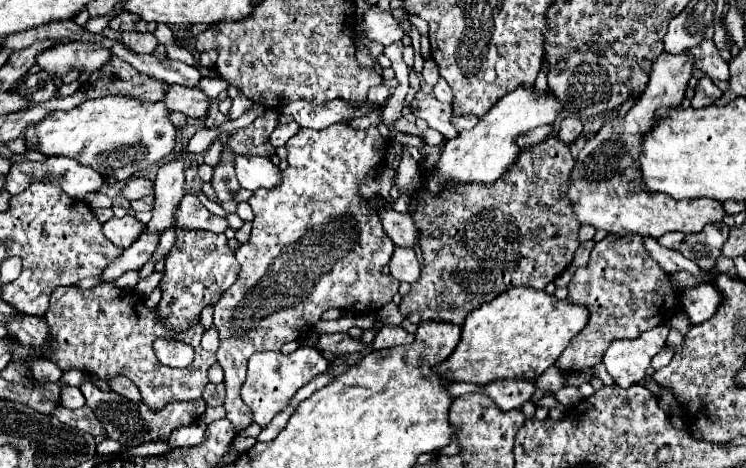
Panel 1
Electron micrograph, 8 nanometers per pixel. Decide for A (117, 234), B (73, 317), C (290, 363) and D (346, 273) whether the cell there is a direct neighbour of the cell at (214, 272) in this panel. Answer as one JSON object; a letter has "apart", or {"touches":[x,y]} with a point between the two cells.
{"A":"apart","B":{"touches":[170,327]},"C":"apart","D":{"touches":[235,280]}}

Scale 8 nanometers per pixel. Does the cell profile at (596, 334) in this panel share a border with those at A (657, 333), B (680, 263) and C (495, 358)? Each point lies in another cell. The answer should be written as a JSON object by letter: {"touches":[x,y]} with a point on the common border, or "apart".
{"A":{"touches":[631,338]},"B":{"touches":[653,258]},"C":{"touches":[582,328]}}

